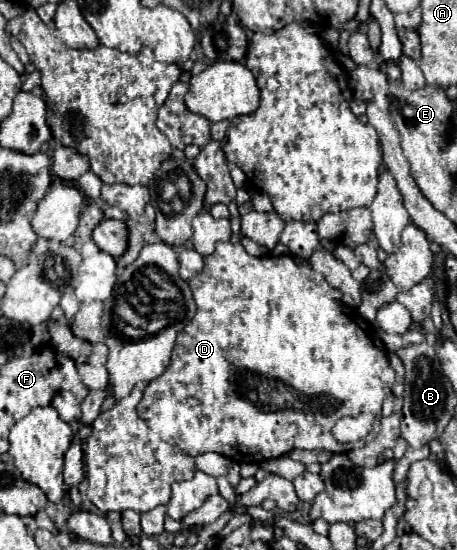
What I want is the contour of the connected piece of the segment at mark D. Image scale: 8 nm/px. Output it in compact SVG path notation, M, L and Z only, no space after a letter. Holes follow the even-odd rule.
M220 242L216 244L214 252L204 258L204 270L190 280L190 288L196 302L196 314L186 324L186 328L178 334L172 362L152 382L144 386L144 402L138 406L138 416L150 426L152 432L156 432L164 442L172 444L174 448L180 448L180 452L188 456L198 456L202 452L218 452L230 460L248 460L248 462L262 462L270 458L278 458L282 454L288 454L290 450L302 448L302 450L328 450L328 452L346 452L344 444L338 444L330 428L340 420L342 416L358 416L360 412L368 412L378 416L380 406L386 396L392 394L392 384L396 380L396 372L390 366L388 356L378 348L374 342L374 334L370 332L370 324L354 310L352 306L346 306L342 312L342 306L328 296L328 282L324 276L312 270L310 262L296 260L294 256L250 256L244 252L240 244L232 242ZM320 396L328 396L332 404L326 404Z

